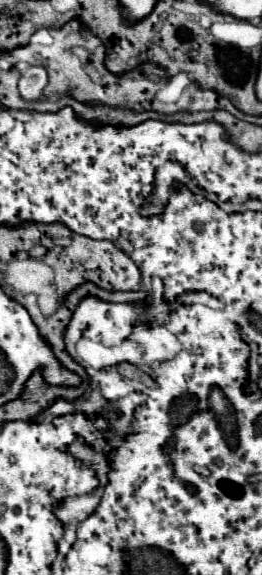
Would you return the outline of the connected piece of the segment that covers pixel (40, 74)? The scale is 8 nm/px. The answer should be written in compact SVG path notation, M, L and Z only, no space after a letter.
M29 67L19 79L19 93L23 99L39 99L43 87L47 85L47 73L43 67Z

